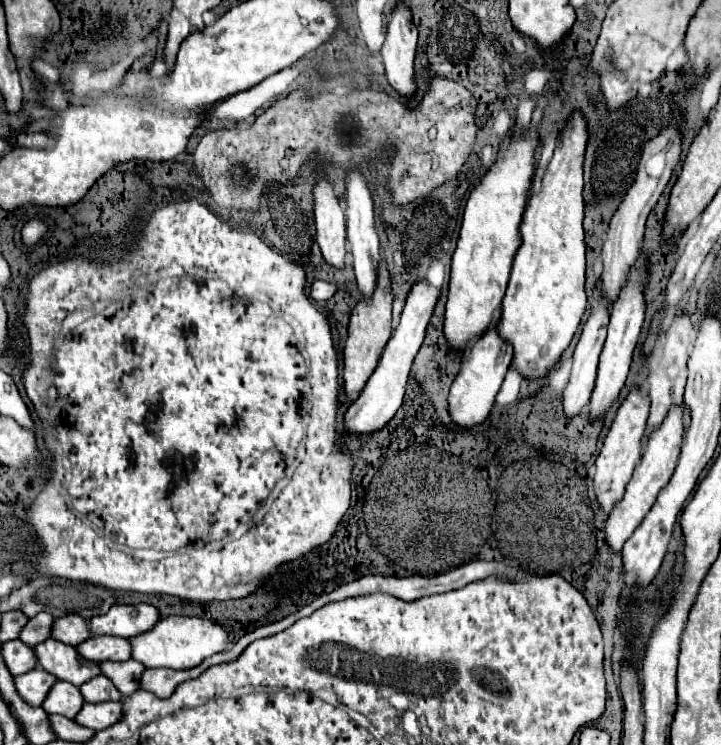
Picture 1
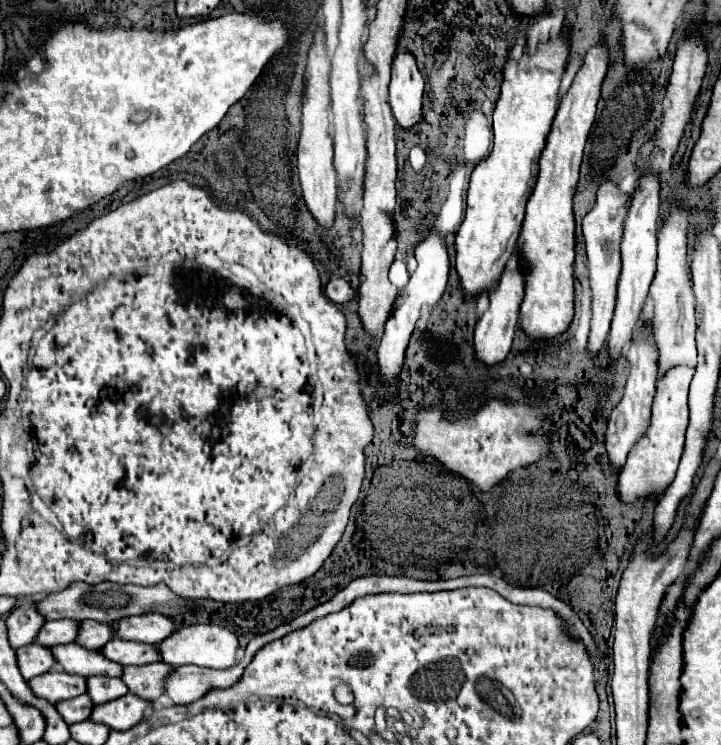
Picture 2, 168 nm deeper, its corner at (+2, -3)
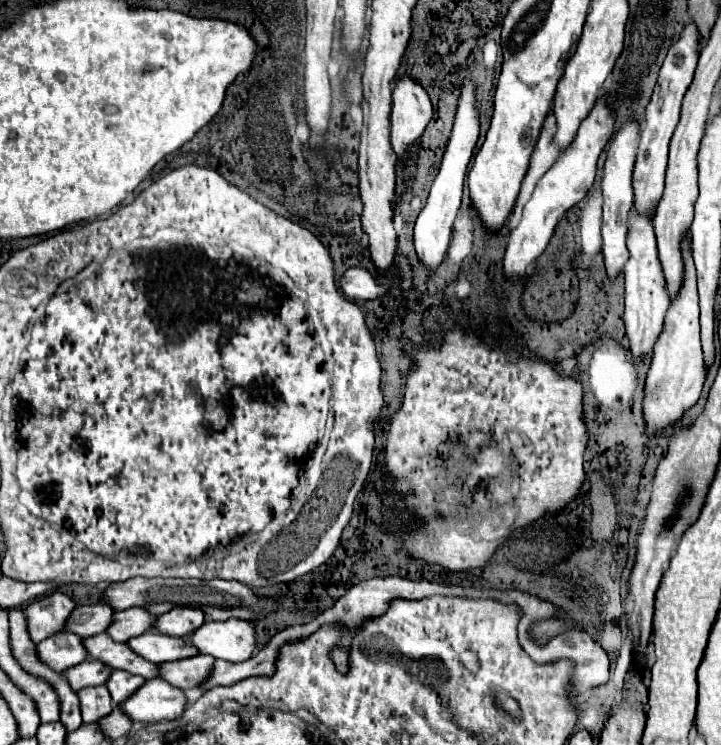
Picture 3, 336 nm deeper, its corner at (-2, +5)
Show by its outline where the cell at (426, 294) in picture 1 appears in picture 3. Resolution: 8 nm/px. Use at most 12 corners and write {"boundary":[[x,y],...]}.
{"boundary":[[465,78],[451,138],[415,222],[419,260],[447,254],[479,138],[475,82]]}

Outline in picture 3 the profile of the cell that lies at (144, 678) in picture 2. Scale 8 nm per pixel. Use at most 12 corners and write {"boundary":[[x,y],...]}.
{"boundary":[[193,656],[159,666],[159,678],[189,690],[197,688],[213,656]]}

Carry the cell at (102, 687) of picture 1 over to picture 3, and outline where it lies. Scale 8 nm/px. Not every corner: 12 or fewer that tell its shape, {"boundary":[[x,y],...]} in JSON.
{"boundary":[[113,670],[107,680],[113,704],[135,694],[145,680]]}

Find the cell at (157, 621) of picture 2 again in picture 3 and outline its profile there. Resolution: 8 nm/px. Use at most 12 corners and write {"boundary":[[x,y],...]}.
{"boundary":[[173,608],[157,616],[159,634],[185,638],[205,620],[201,608]]}

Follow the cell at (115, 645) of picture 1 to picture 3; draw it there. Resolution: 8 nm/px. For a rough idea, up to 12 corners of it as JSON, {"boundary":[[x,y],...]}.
{"boundary":[[147,632],[127,642],[139,656],[163,664],[197,656],[187,640]]}

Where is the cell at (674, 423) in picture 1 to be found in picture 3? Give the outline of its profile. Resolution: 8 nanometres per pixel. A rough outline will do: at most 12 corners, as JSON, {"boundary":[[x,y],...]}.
{"boundary":[[691,238],[653,348],[643,414],[659,434],[699,400],[705,360]]}

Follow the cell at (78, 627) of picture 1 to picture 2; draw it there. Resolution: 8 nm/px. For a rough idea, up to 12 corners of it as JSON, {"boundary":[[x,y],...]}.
{"boundary":[[79,622],[77,640],[87,650],[99,650],[111,638],[109,624]]}

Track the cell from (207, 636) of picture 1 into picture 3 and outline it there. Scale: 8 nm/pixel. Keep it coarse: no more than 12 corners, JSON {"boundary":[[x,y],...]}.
{"boundary":[[207,620],[185,640],[227,662],[253,656],[253,624]]}

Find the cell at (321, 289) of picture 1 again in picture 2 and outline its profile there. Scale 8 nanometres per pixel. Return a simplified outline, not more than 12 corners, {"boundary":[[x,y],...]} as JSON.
{"boundary":[[331,278],[325,296],[335,304],[345,304],[355,290],[343,278]]}

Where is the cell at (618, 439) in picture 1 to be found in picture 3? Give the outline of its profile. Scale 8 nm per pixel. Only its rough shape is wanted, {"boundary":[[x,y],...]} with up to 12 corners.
{"boundary":[[631,208],[625,328],[653,352],[669,308],[653,222]]}

